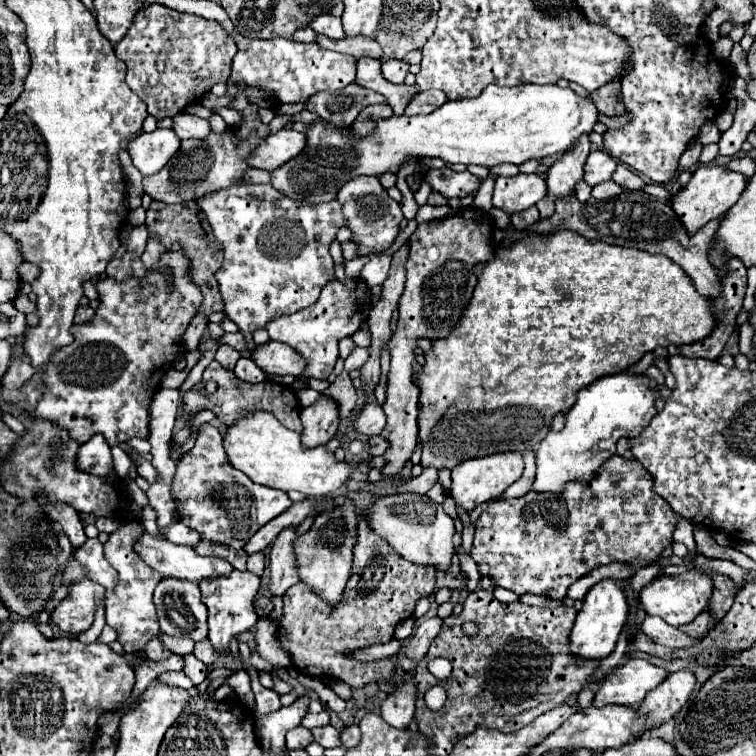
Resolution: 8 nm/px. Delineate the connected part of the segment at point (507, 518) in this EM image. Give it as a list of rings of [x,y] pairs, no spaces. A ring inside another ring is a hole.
[[[612,455],[598,470],[588,485],[568,485],[564,493],[526,493],[520,499],[492,501],[476,521],[472,543],[472,559],[482,575],[488,575],[498,587],[516,595],[534,593],[550,599],[564,599],[568,587],[590,575],[594,569],[632,559],[656,559],[668,545],[672,545],[672,531],[678,515],[668,503],[653,491],[653,478],[636,459]]]

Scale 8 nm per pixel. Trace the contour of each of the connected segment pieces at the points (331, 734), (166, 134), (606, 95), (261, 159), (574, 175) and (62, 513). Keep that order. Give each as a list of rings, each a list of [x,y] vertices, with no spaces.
[[[324,725],[324,727],[316,727],[316,729],[312,729],[312,733],[314,733],[314,739],[326,749],[326,747],[338,747],[338,745],[342,745],[340,743],[340,733],[332,727],[332,725]]]
[[[154,129],[152,133],[136,135],[126,149],[142,175],[154,175],[168,163],[178,147],[180,139],[172,129]]]
[[[610,81],[608,85],[602,85],[600,89],[590,93],[590,99],[604,115],[620,115],[624,113],[624,103],[620,97],[620,81]]]
[[[280,129],[278,133],[264,137],[264,141],[250,153],[246,161],[250,167],[272,171],[296,157],[304,149],[304,145],[304,133],[298,133],[294,129]]]
[[[580,137],[580,141],[576,141],[576,145],[572,145],[572,149],[568,149],[548,171],[546,183],[548,183],[548,193],[558,197],[568,197],[570,193],[574,193],[576,183],[582,179],[584,175],[584,165],[586,165],[586,157],[592,151],[590,147],[590,139],[588,137]]]
[[[46,505],[44,507],[48,513],[48,517],[52,517],[54,521],[58,521],[64,529],[64,533],[70,537],[70,543],[78,549],[78,545],[82,545],[86,541],[84,535],[84,527],[80,523],[80,517],[76,513],[76,509],[72,509],[70,505]]]

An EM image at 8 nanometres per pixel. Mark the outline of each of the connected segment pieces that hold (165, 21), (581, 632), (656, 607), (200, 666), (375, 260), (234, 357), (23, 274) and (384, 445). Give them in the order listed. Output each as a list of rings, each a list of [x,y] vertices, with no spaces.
[[[156,3],[136,13],[132,27],[114,49],[116,57],[128,67],[126,83],[156,119],[178,115],[188,103],[210,91],[214,83],[228,81],[232,59],[238,51],[234,39],[216,21],[204,21]]]
[[[604,579],[602,583],[596,583],[584,597],[582,609],[574,621],[572,633],[570,633],[570,649],[580,659],[604,659],[608,657],[618,641],[618,635],[626,623],[628,617],[628,603],[626,595],[620,589],[620,583],[614,579]]]
[[[696,569],[686,571],[678,577],[656,577],[640,591],[640,603],[642,603],[642,609],[646,611],[646,615],[662,617],[668,625],[680,627],[680,625],[694,621],[696,615],[706,609],[706,605],[712,597],[712,587],[714,587],[712,579]]]
[[[184,655],[184,661],[186,661],[186,665],[184,665],[184,673],[192,679],[194,687],[198,687],[198,685],[206,679],[206,675],[208,675],[208,667],[206,667],[202,661],[198,661],[194,655]]]
[[[378,255],[378,257],[372,257],[364,269],[362,269],[362,279],[374,287],[374,285],[382,285],[388,277],[388,269],[390,269],[390,255]]]
[[[220,345],[218,351],[216,351],[216,361],[218,361],[224,369],[228,369],[228,371],[234,369],[234,365],[236,365],[238,359],[240,359],[240,353],[238,353],[236,349],[228,347],[228,345]]]
[[[25,261],[19,265],[18,272],[23,281],[32,283],[35,279],[38,278],[40,269],[38,266]]]
[[[372,435],[368,439],[368,445],[370,445],[370,455],[382,455],[388,449],[388,441],[384,441],[380,435]]]

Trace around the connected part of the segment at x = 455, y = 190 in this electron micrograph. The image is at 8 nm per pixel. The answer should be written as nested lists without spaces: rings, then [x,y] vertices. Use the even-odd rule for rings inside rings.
[[[448,167],[428,171],[426,179],[432,185],[432,189],[438,191],[440,195],[444,195],[446,199],[466,197],[470,193],[476,193],[478,187],[480,187],[480,181],[478,181],[476,175],[472,175],[468,171],[456,173],[452,169],[448,169]]]

